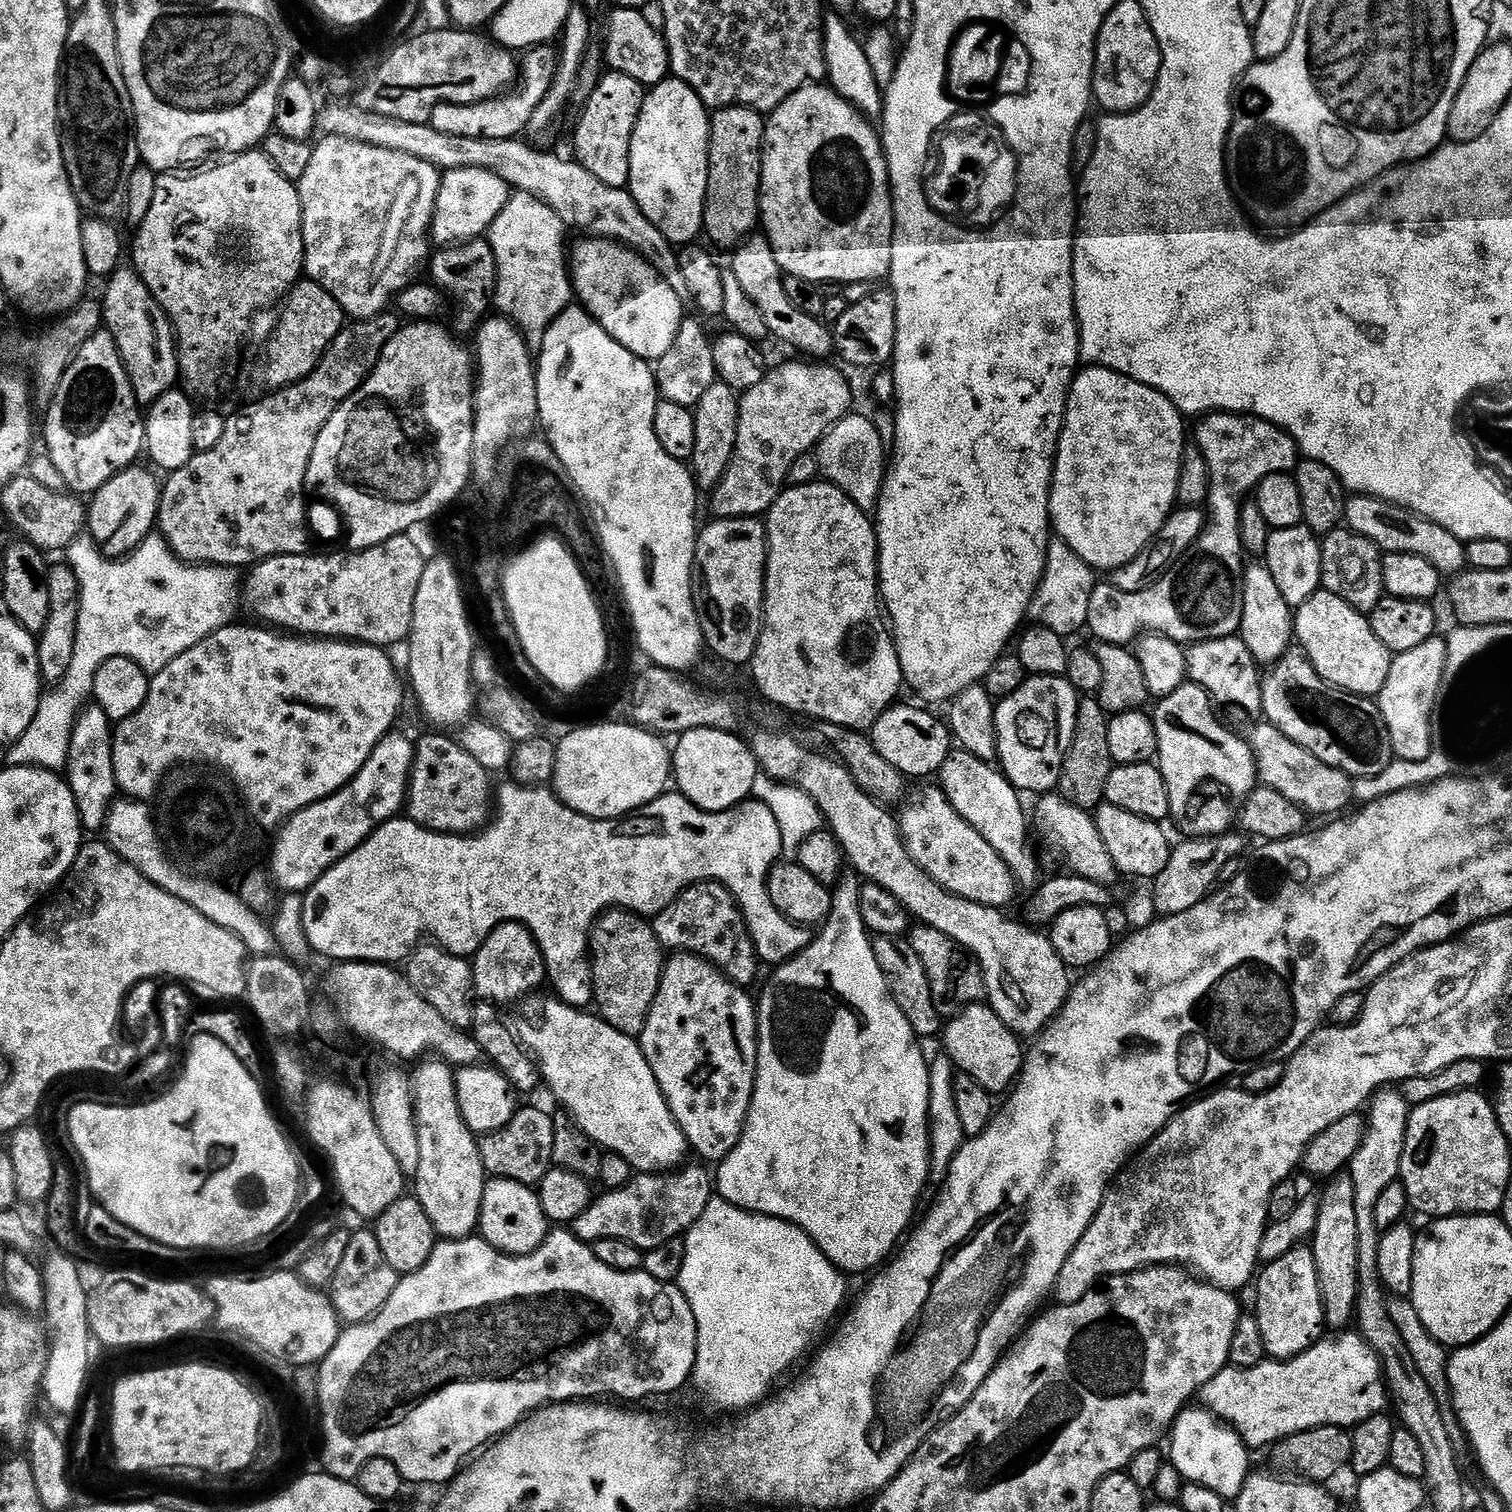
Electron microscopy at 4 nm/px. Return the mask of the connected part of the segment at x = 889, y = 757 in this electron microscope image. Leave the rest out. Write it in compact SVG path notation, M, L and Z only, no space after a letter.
M903 702L893 704L880 715L878 722L874 722L870 730L870 739L876 752L905 778L935 777L946 762L946 758L954 751L952 734L941 717L939 720L934 713Z

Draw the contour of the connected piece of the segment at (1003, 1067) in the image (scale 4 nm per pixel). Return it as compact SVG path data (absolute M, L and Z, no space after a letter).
M984 1002L966 1004L955 1013L952 1021L945 1023L942 1028L944 1048L949 1060L959 1071L970 1074L983 1086L987 1092L1007 1093L1015 1085L1020 1069L1024 1067L1025 1049L1020 1048L1021 1037L1012 1032L998 1018L998 1014Z

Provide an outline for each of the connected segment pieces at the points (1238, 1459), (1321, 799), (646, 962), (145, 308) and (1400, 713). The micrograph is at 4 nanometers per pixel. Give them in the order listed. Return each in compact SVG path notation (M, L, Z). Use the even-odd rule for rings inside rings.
M1194 1404L1181 1409L1170 1430L1170 1462L1187 1483L1206 1486L1224 1500L1234 1502L1240 1496L1252 1470L1251 1451L1240 1433L1222 1423L1215 1414Z
M1256 722L1252 733L1247 733L1246 739L1252 747L1252 754L1256 759L1256 774L1259 783L1266 788L1273 788L1284 798L1303 809L1305 813L1313 812L1316 816L1340 814L1348 804L1348 798L1353 795L1353 781L1347 772L1339 772L1326 762L1318 762L1314 754L1302 750L1286 734L1279 732L1274 725L1267 722ZM1331 812L1336 812L1332 813Z
M622 908L605 912L592 926L590 963L592 994L595 1007L600 1007L599 1015L627 1036L639 1037L658 994L666 963L666 949L656 936L655 927L645 917Z
M121 266L107 281L108 289L102 295L103 327L114 338L118 354L126 366L130 386L134 386L136 402L151 406L162 394L171 392L181 379L180 354L176 346L176 330L172 320L142 282L135 267Z
M1434 635L1422 646L1393 655L1390 674L1382 686L1378 703L1384 725L1388 728L1388 741L1397 760L1420 760L1431 752L1433 744L1431 708L1435 701L1442 674L1448 665L1448 646L1439 635Z

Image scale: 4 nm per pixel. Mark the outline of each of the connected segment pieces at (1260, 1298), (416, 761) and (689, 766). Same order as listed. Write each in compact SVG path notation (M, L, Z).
M1311 1247L1295 1248L1282 1254L1282 1258L1265 1263L1255 1281L1255 1288L1254 1315L1261 1327L1264 1351L1269 1357L1289 1360L1311 1348L1325 1335L1324 1299Z
M448 734L424 736L414 744L412 774L408 777L406 816L424 828L449 832L455 836L475 834L489 823L494 812L493 777L462 747L459 739Z
M699 728L683 733L677 739L680 741L676 748L674 744L674 784L680 795L707 812L725 812L749 799L758 775L758 765L751 747L738 737L736 732L723 732L717 728Z

